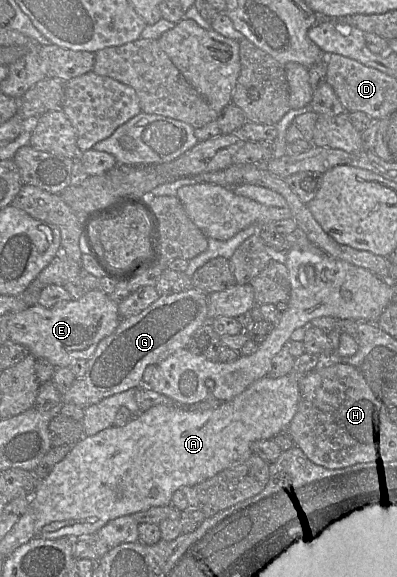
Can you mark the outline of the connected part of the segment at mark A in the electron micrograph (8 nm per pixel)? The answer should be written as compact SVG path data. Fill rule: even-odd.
M291 373L280 378L256 380L242 393L216 408L186 410L155 405L140 412L122 426L111 426L92 436L83 436L68 454L37 485L30 500L34 514L34 534L41 539L91 535L112 519L138 511L171 504L173 493L182 486L196 484L245 460L255 441L272 439L286 431L300 401L299 376Z

